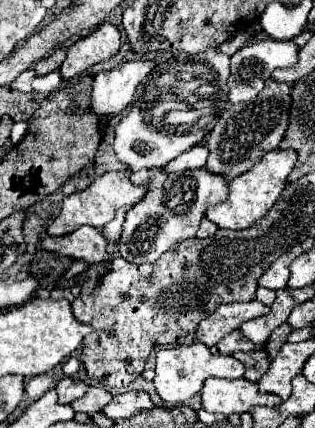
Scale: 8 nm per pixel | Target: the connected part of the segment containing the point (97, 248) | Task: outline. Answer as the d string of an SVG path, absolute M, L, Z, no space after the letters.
M82 227L66 237L46 237L40 241L46 251L54 251L62 257L70 257L86 263L104 263L110 261L110 253L106 251L108 243L98 229Z

